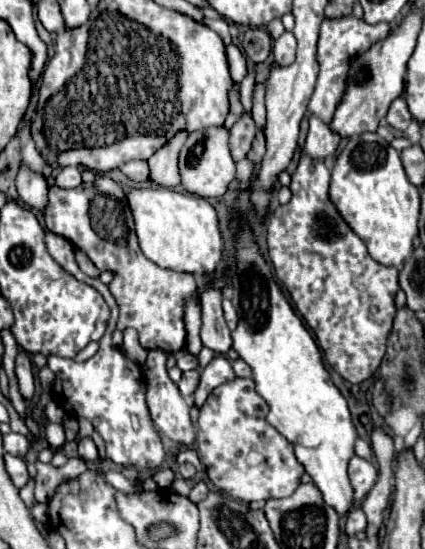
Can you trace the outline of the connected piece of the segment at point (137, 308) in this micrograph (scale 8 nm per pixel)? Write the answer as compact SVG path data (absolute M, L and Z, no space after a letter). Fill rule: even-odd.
M97 176L93 184L83 182L73 190L51 186L43 216L53 234L59 234L73 246L81 248L99 270L113 272L115 278L109 284L109 290L121 310L117 322L119 330L135 328L139 332L141 346L147 350L159 348L177 352L185 346L187 332L181 318L181 298L189 298L189 294L197 290L195 278L193 274L163 270L143 256L137 244L127 194L121 184L107 176Z

